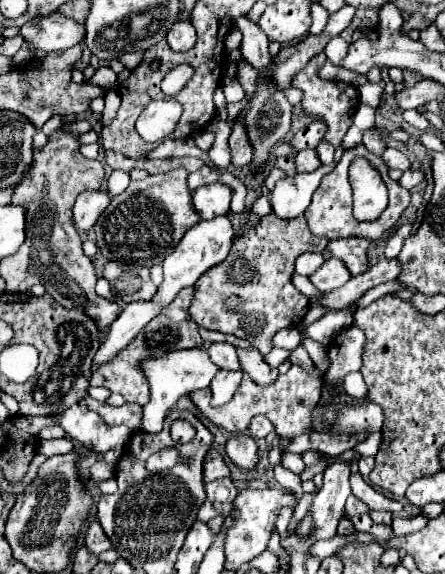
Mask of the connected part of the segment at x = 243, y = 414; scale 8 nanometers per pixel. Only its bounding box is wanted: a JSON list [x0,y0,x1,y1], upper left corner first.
[188,365,322,437]

